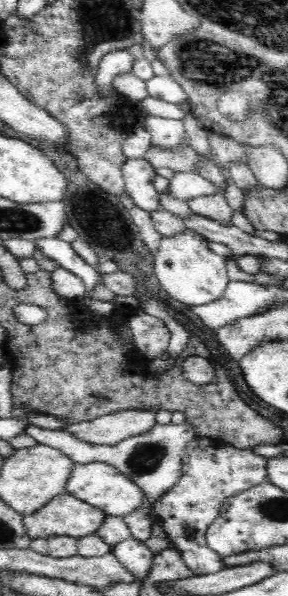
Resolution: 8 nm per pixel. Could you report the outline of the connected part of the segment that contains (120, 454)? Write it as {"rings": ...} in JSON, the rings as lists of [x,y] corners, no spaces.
{"rings":[[[187,421],[181,424],[166,425],[156,422],[155,426],[147,432],[137,436],[128,436],[114,445],[97,445],[83,441],[67,429],[47,430],[31,424],[25,431],[31,438],[35,438],[38,444],[55,447],[69,455],[69,458],[76,463],[107,462],[135,481],[145,493],[145,502],[135,512],[124,516],[123,520],[131,530],[133,538],[146,542],[149,541],[152,533],[153,522],[150,519],[150,512],[154,510],[154,502],[179,480],[182,473],[182,458],[187,445],[198,437],[195,425]]]}

